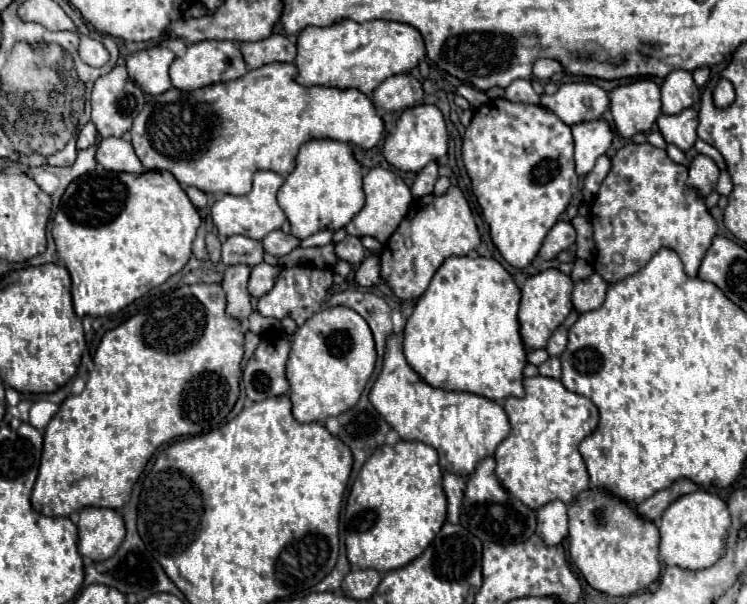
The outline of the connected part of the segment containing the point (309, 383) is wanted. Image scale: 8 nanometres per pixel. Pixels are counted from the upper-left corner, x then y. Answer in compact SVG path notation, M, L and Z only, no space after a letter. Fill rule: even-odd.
M333 306L323 308L317 314L313 314L299 330L293 334L291 352L287 358L287 370L285 376L291 386L291 404L293 404L293 416L297 422L325 422L329 416L339 416L341 412L347 412L357 404L361 392L365 390L373 370L375 370L377 354L375 354L375 342L369 324L359 316L355 310L347 306Z

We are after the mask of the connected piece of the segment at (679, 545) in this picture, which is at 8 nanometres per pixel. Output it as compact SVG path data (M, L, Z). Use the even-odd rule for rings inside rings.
M697 490L675 500L661 516L659 554L667 566L679 566L685 570L703 570L713 566L725 552L725 538L731 526L727 504L705 490Z

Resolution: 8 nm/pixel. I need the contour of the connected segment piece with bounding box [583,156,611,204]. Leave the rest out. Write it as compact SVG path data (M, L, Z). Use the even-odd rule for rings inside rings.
M599 156L595 168L585 176L585 180L583 180L583 200L585 200L587 204L593 202L595 194L597 194L597 188L599 188L601 182L605 180L609 168L611 168L611 160L609 160L607 156Z

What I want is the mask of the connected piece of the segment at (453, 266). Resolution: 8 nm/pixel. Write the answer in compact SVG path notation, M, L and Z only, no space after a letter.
M451 256L435 272L435 278L431 280L427 292L417 300L413 314L405 324L403 354L409 366L421 376L423 382L433 388L471 392L489 400L525 396L523 368L527 360L519 336L519 300L519 288L497 260L483 256Z

